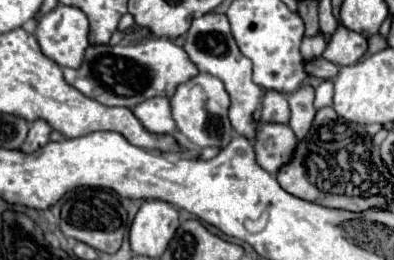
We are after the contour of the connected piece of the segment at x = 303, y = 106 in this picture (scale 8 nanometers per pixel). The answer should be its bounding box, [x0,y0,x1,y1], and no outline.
[287,85,317,139]

